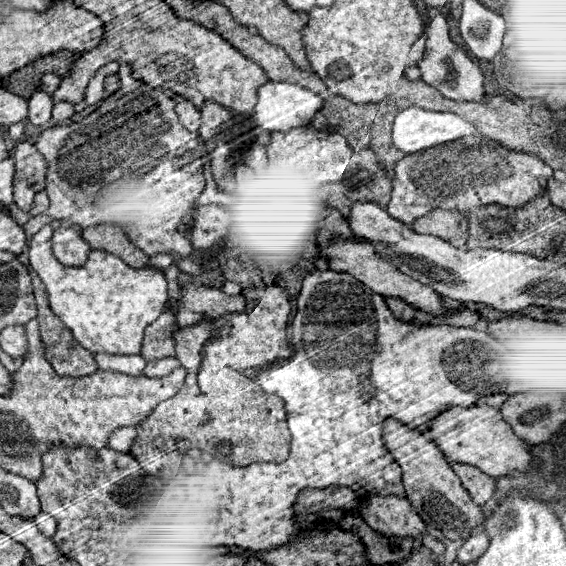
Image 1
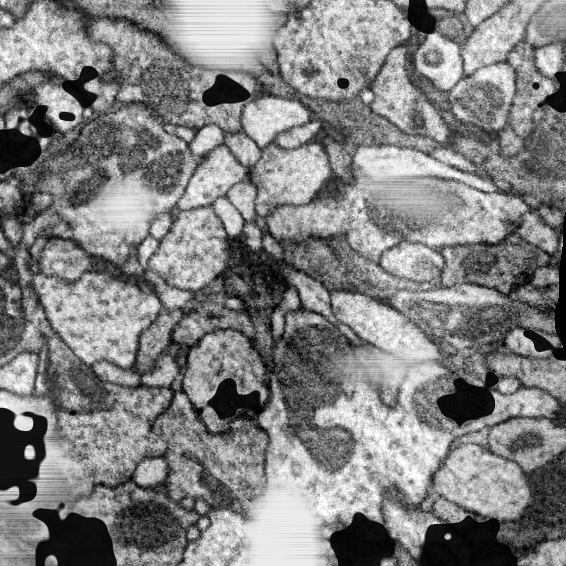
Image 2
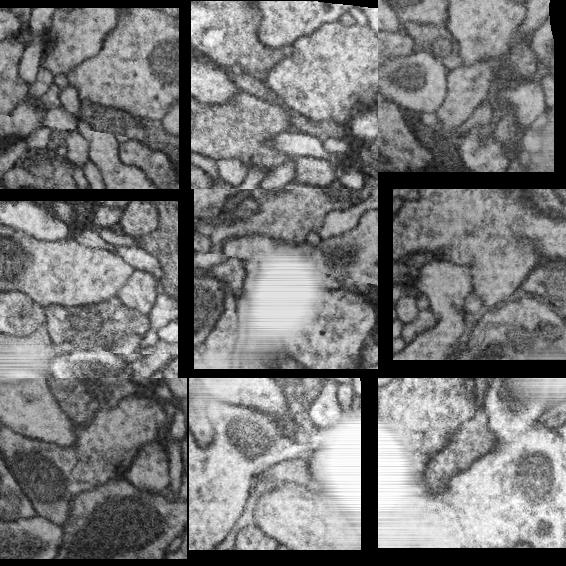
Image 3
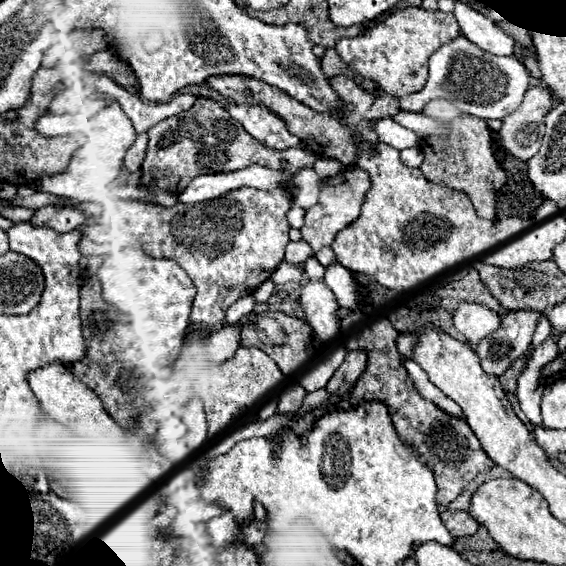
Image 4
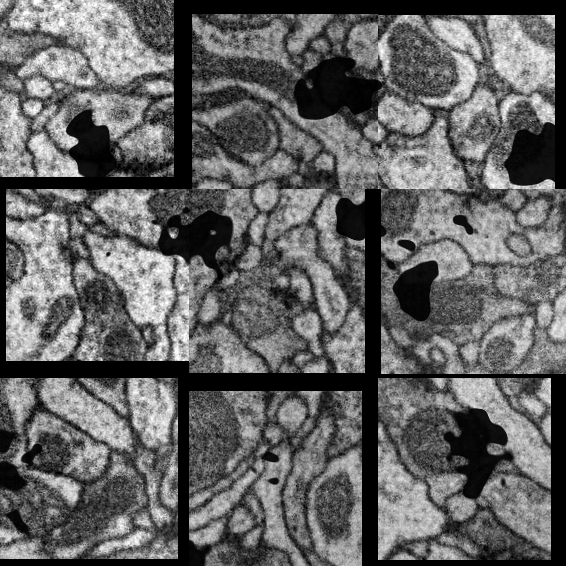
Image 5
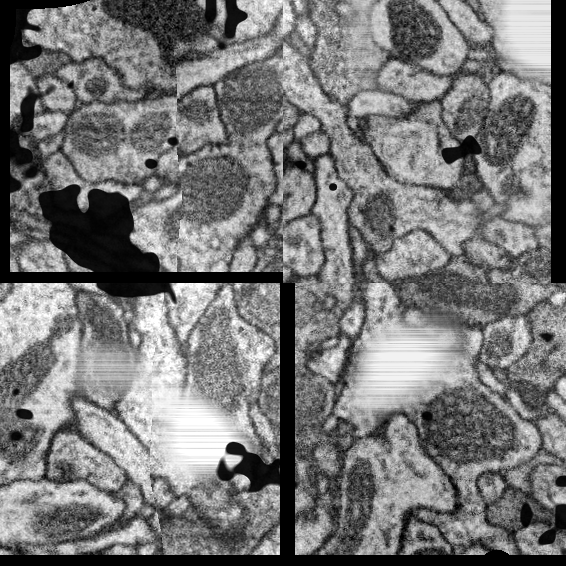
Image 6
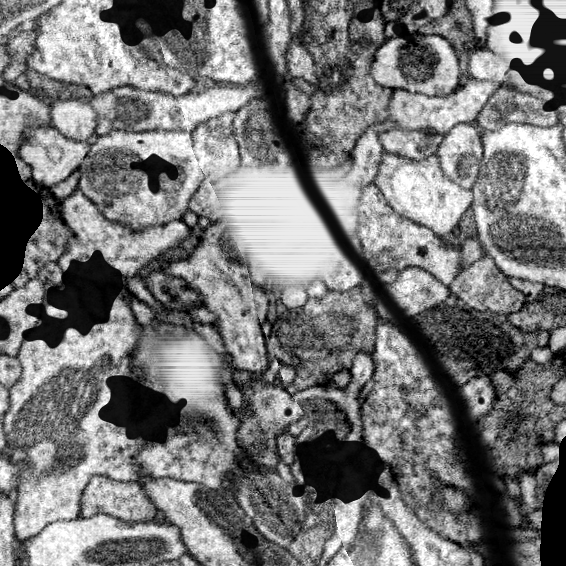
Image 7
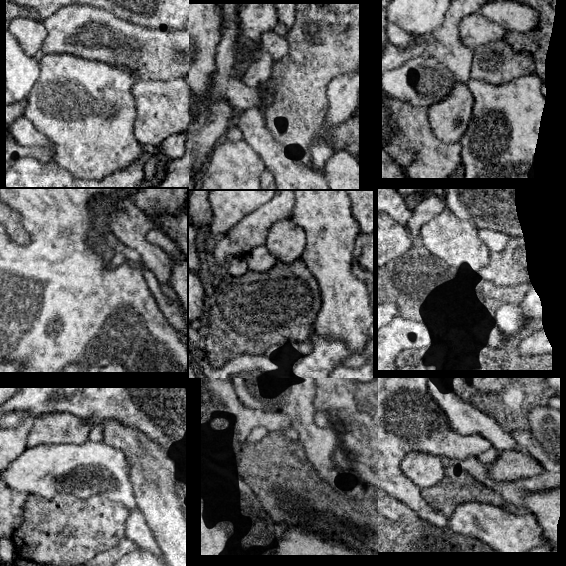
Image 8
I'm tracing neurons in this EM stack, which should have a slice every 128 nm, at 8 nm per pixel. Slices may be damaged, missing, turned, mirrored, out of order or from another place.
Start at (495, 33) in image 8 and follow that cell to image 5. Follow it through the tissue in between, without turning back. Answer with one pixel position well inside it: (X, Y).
(400, 116)

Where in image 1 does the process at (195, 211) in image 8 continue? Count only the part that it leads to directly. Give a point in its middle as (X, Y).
(162, 367)

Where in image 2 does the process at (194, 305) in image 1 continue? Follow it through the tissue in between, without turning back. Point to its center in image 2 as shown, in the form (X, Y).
(194, 325)

